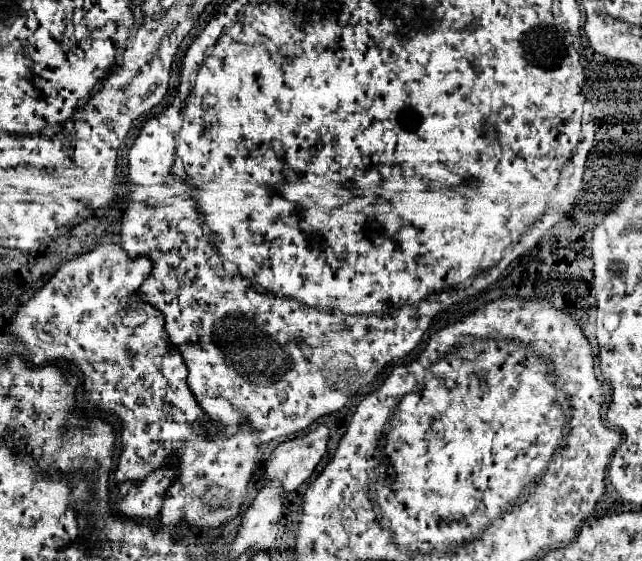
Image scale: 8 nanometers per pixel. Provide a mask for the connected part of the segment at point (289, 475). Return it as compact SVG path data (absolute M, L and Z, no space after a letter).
M321 423L305 435L279 443L265 461L267 479L279 479L287 493L295 491L315 471L327 451L327 441L329 427Z

